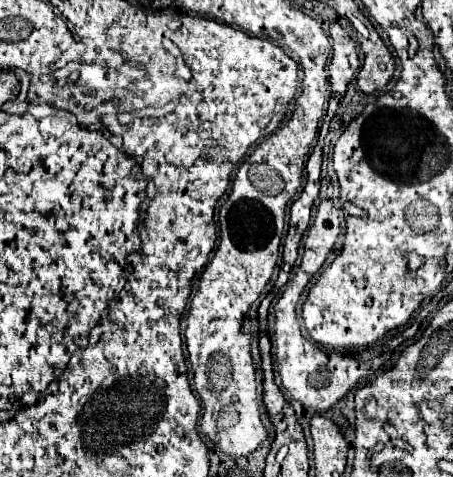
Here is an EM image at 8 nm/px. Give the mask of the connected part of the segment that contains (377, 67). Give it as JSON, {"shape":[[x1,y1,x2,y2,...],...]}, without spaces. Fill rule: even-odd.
{"shape":[[369,31,369,39,361,41,365,63,357,75,357,85,363,93,375,93,383,89,395,71,395,59,377,31]]}

